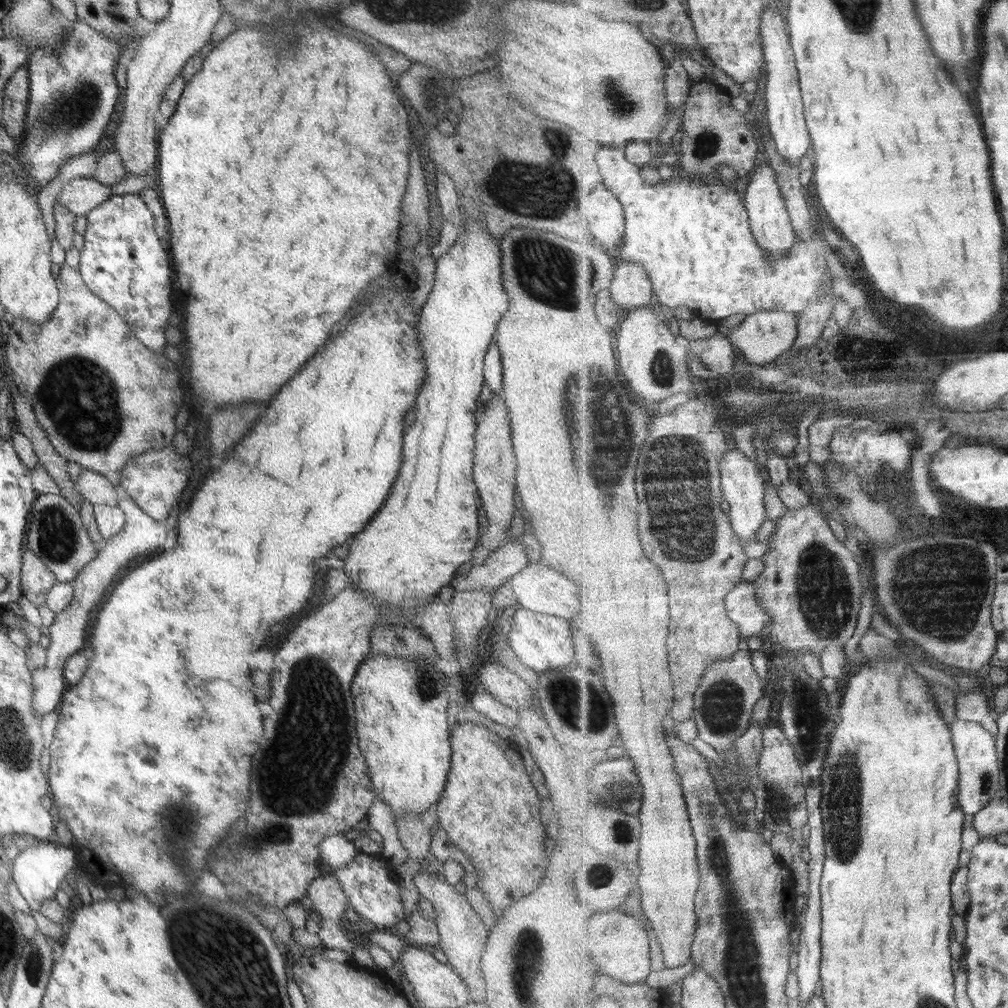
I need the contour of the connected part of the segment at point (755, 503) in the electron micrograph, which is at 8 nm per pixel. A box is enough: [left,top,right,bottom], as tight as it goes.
[720,449,769,540]

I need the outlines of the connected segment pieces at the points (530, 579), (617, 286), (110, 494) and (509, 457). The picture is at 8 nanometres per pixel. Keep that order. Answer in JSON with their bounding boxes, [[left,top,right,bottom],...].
[[509,564,575,618],[610,255,655,314],[75,468,121,506],[471,392,516,566]]

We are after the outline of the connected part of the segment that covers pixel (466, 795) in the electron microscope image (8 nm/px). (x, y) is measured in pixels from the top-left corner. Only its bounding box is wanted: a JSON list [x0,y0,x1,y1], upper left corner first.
[433,721,547,918]

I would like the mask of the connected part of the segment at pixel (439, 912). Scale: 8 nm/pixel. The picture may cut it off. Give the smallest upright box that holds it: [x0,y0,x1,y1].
[411,868,488,1002]

